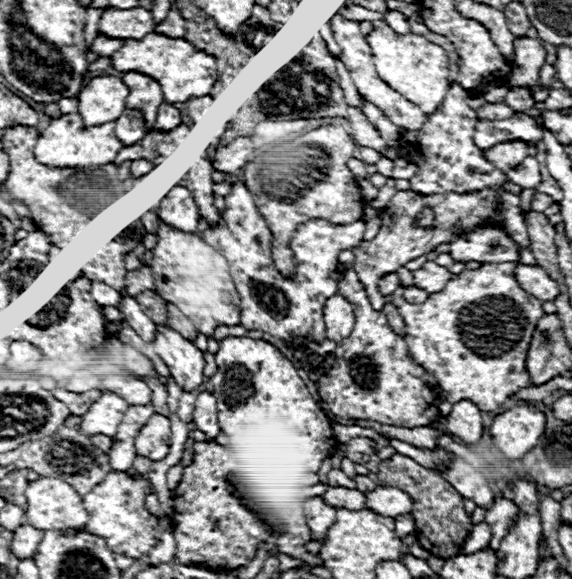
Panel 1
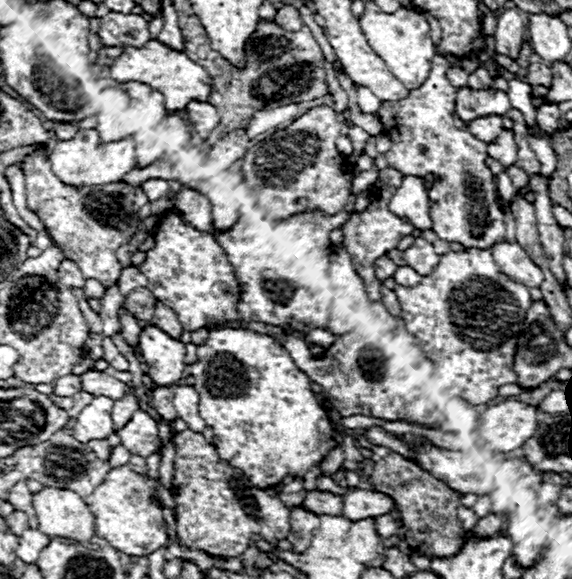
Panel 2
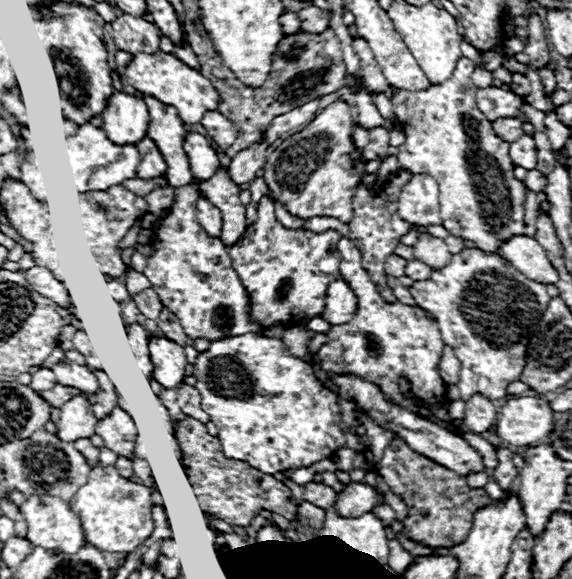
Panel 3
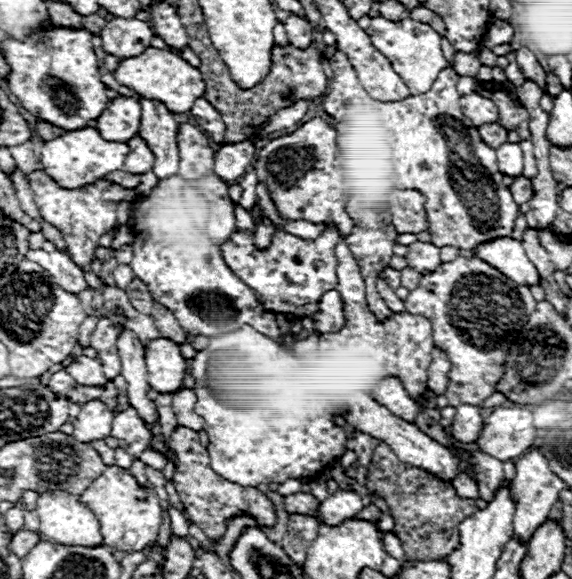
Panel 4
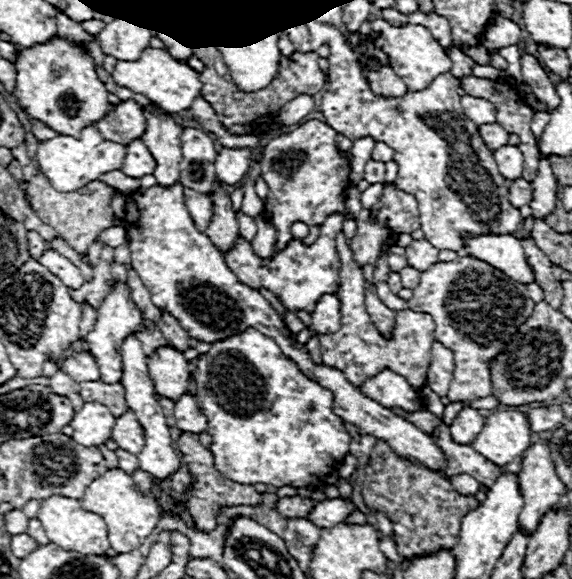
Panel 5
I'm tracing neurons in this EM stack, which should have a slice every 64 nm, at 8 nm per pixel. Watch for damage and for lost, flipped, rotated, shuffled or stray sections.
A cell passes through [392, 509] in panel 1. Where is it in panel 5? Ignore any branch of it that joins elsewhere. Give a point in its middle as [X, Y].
[328, 513]

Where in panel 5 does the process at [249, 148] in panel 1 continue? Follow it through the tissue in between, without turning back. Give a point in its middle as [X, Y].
[232, 165]

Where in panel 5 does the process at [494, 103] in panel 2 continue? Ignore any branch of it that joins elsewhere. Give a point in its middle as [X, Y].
[481, 111]

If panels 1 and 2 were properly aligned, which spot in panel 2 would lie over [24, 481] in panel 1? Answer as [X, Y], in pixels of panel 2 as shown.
[26, 485]

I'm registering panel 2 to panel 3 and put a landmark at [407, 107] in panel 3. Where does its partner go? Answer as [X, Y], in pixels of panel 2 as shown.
[386, 115]

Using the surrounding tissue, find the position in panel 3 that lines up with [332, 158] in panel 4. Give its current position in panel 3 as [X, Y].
[341, 148]

